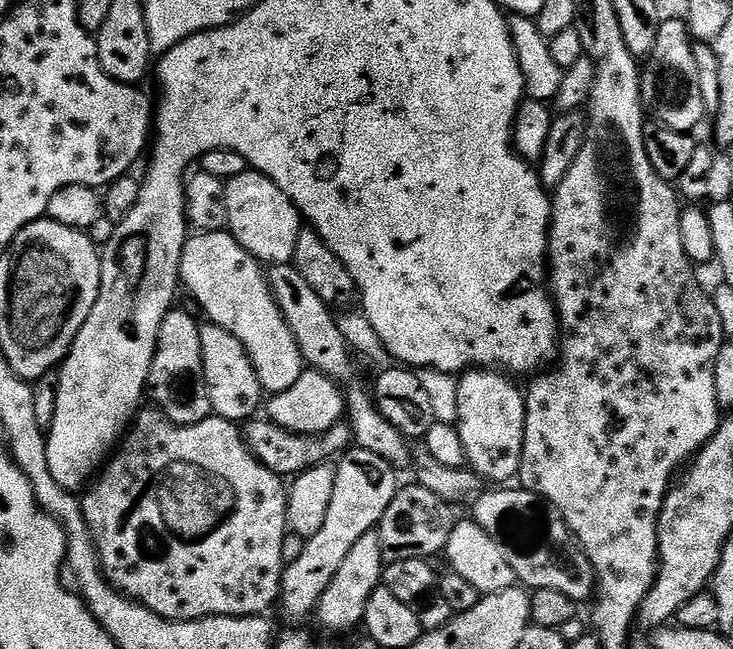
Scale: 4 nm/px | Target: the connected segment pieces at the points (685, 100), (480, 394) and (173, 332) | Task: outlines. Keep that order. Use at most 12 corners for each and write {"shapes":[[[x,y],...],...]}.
{"shapes":[[[665,19],[640,74],[655,123],[706,120],[688,25]],[[496,370],[458,380],[454,431],[467,467],[520,475],[528,405]],[[162,318],[150,396],[181,426],[213,415],[200,324]]]}

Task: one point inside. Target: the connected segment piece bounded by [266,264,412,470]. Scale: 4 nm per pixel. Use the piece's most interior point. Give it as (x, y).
(315, 327)

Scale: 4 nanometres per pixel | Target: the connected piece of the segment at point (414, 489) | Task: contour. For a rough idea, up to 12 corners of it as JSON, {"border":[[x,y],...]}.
{"border":[[397,487],[378,525],[385,561],[431,561],[454,534],[453,505]]}

